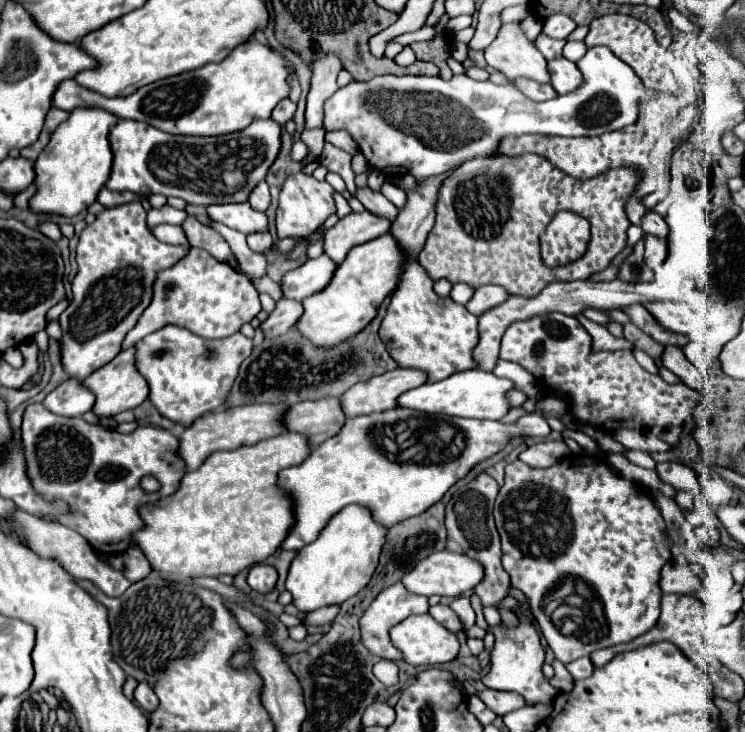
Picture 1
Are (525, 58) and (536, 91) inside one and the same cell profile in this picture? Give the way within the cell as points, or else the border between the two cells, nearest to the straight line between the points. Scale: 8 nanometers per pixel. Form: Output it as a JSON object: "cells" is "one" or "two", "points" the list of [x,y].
{"cells":"two","points":[[508,80],[513,80],[517,77],[526,77],[529,79],[534,79],[539,83],[543,82],[549,84]]}

